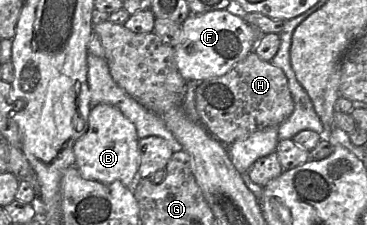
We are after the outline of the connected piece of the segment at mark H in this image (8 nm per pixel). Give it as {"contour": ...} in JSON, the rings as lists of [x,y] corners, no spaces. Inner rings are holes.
{"contour":[[[252,50],[226,74],[198,83],[198,122],[226,146],[269,126],[279,126],[293,112],[294,102],[283,71],[261,60]]]}

